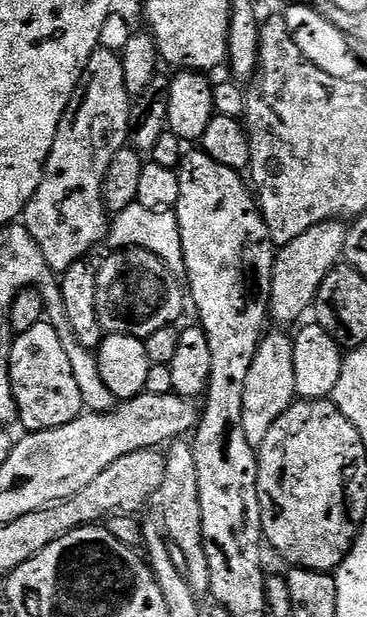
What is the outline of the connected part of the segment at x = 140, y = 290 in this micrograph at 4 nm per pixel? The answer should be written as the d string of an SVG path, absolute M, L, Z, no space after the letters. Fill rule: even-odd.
M123 248L109 255L101 261L96 286L98 321L103 333L145 338L156 334L156 330L177 325L182 311L188 308L183 281L156 254L143 248Z

